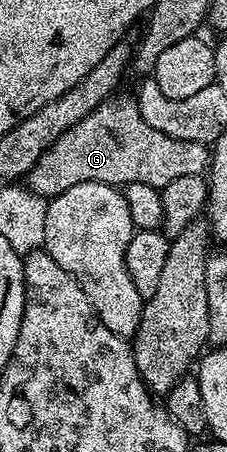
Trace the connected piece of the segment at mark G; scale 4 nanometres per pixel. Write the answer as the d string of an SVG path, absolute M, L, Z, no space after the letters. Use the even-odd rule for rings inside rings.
M136 99L104 100L95 110L71 130L67 130L35 162L27 177L27 187L40 196L52 198L79 186L79 182L99 182L124 186L147 182L147 186L166 188L175 178L187 174L202 175L211 163L211 152L206 145L171 138L148 122L143 122Z

